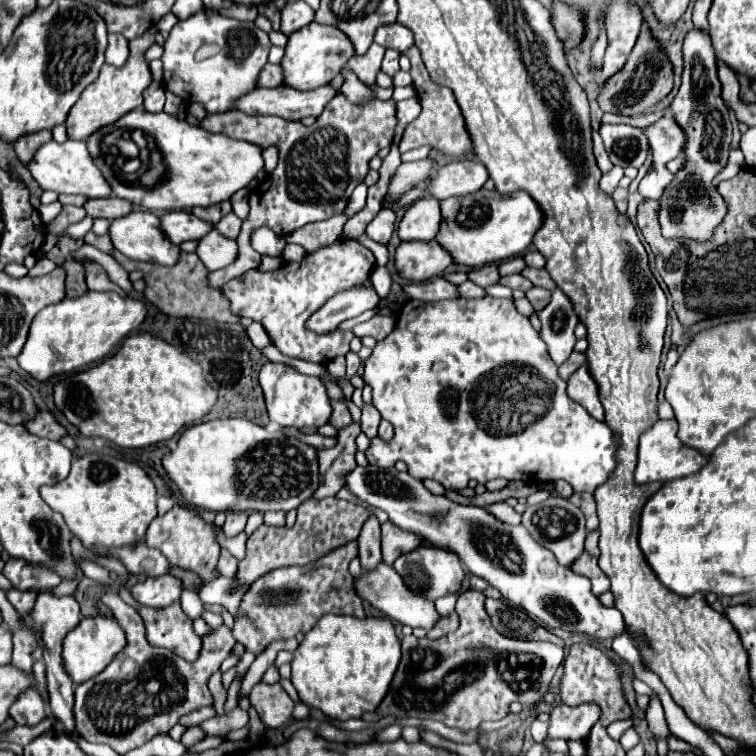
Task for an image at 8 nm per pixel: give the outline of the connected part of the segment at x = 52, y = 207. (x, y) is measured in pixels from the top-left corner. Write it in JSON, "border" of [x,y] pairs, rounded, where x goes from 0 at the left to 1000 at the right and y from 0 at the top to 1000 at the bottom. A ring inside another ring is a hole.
{"border":[[[75,265],[63,271],[54,271],[50,276],[57,295],[65,295],[73,290],[82,278],[82,270]]]}

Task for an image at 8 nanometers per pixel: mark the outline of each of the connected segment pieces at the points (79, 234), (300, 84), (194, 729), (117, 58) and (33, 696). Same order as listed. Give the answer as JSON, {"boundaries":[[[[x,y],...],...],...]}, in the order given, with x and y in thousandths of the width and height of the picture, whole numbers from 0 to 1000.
{"boundaries":[[[[114,286],[111,291],[106,291],[106,294],[101,294],[101,296],[93,296],[85,307],[79,307],[79,315],[82,315],[82,312],[90,312],[90,315],[98,315],[98,317],[106,317],[106,315],[111,315],[111,310],[114,310],[119,302],[122,302],[122,288]]],[[[410,29],[407,34],[386,42],[381,48],[378,69],[370,82],[376,93],[376,114],[386,114],[392,119],[415,119],[418,114],[431,114],[458,85],[458,79],[468,71],[463,53],[458,45],[444,40],[442,34],[429,34]]],[[[251,960],[246,968],[243,968],[243,974],[241,974],[241,981],[246,984],[246,987],[257,987],[259,981],[267,981],[270,979],[270,968],[265,968],[265,963],[262,960]]],[[[143,45],[143,61],[140,61],[140,85],[161,90],[172,77],[169,53],[161,45]]],[[[45,910],[32,913],[32,918],[26,918],[26,923],[13,934],[13,947],[19,950],[21,958],[34,958],[34,960],[45,960],[53,952],[58,952],[61,937],[53,918]]]]}

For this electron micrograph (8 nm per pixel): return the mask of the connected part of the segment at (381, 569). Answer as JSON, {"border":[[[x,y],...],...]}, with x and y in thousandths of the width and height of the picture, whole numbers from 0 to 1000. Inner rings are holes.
{"border":[[[503,743],[503,749],[497,749],[497,754],[479,754],[479,759],[468,767],[468,775],[471,775],[471,786],[476,786],[479,794],[487,794],[497,807],[505,807],[513,817],[521,817],[532,825],[540,825],[545,831],[556,828],[561,833],[569,833],[574,828],[574,823],[579,820],[574,796],[540,780],[534,767],[529,765],[529,759],[524,759],[524,754],[508,743]]]}

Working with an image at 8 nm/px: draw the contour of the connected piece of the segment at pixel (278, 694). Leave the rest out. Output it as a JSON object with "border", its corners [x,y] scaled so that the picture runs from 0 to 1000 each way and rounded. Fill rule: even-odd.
{"border":[[[370,902],[339,905],[331,915],[331,931],[344,944],[352,963],[370,963],[386,947],[386,923],[378,918]]]}

